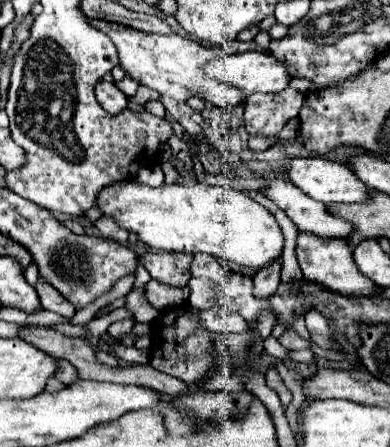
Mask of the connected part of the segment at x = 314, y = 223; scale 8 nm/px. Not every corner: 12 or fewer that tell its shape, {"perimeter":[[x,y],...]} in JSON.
{"perimeter":[[269,180],[263,194],[301,232],[347,238],[353,226],[327,214],[295,184]]}

